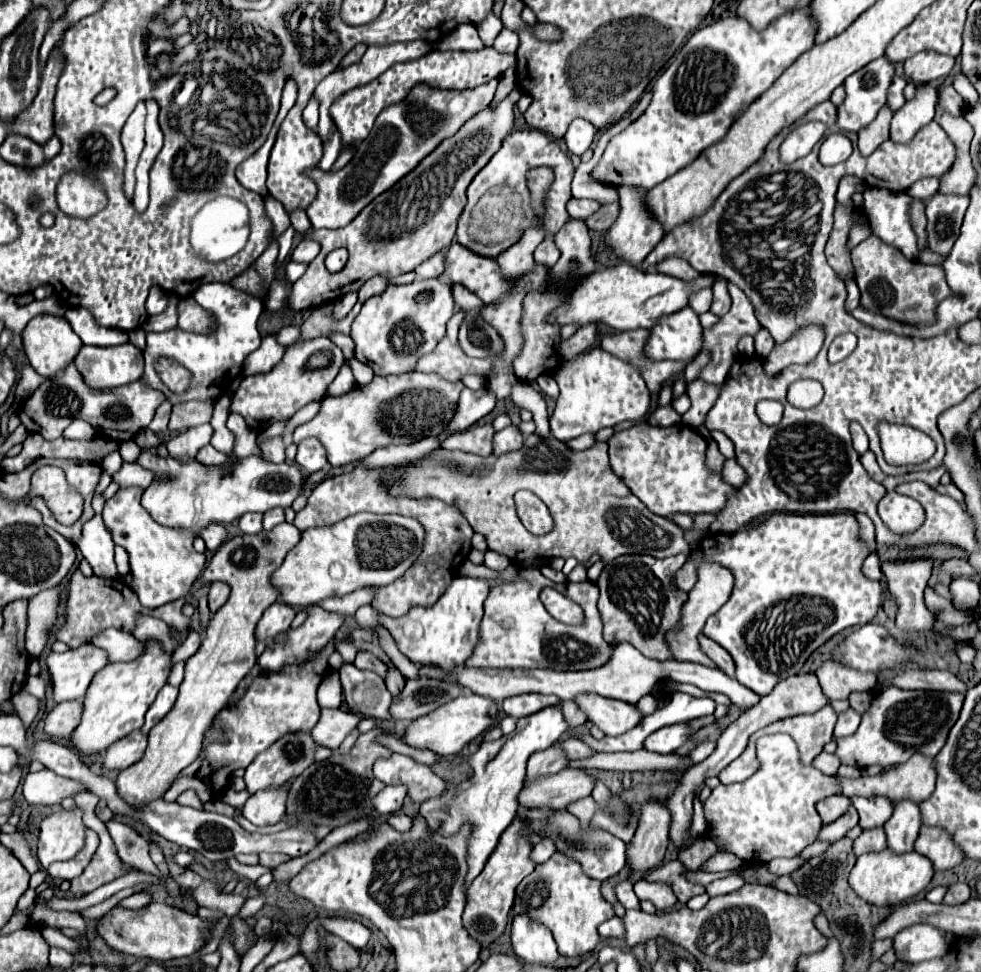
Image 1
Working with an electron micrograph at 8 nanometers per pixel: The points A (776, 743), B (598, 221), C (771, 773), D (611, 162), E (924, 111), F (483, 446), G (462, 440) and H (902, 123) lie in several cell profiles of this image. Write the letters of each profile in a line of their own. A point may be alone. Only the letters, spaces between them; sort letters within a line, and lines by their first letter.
A C
B
D
E H
F G

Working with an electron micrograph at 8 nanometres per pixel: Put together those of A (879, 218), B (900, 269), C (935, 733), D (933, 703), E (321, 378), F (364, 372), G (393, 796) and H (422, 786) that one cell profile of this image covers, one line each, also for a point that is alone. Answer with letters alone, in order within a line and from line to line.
A
B
C D
E
F
G
H

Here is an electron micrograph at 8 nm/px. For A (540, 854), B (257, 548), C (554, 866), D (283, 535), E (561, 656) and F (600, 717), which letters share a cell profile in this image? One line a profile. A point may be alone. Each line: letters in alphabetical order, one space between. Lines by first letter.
A
B D
C
E
F

